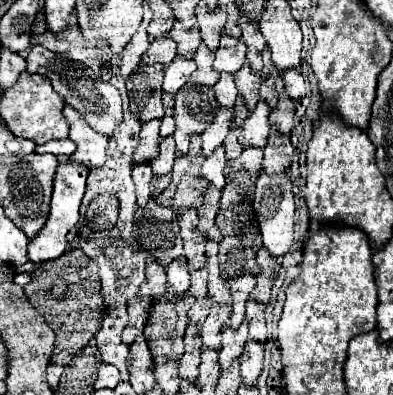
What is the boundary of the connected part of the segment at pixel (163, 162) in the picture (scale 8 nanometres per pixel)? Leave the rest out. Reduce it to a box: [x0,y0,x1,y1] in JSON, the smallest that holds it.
[150,138,176,176]

